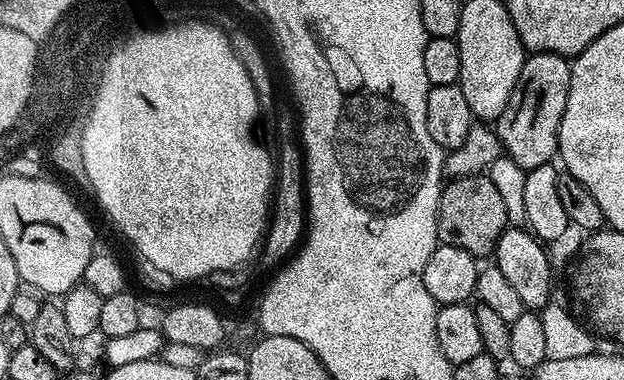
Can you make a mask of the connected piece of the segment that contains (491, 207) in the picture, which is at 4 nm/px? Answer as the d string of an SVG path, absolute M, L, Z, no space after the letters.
M487 173L451 179L440 191L438 204L438 239L445 246L462 248L474 256L491 255L500 233L509 225L502 195L489 180Z

